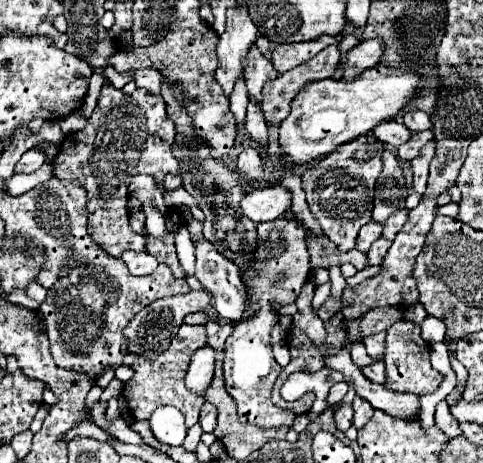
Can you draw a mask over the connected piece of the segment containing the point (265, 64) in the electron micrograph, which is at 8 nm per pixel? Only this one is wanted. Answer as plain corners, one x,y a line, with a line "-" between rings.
252,46
248,52
248,74
246,74
246,88
248,88
248,98
256,102
258,108
262,108
262,90
268,82
272,82
278,76
274,70
272,62

